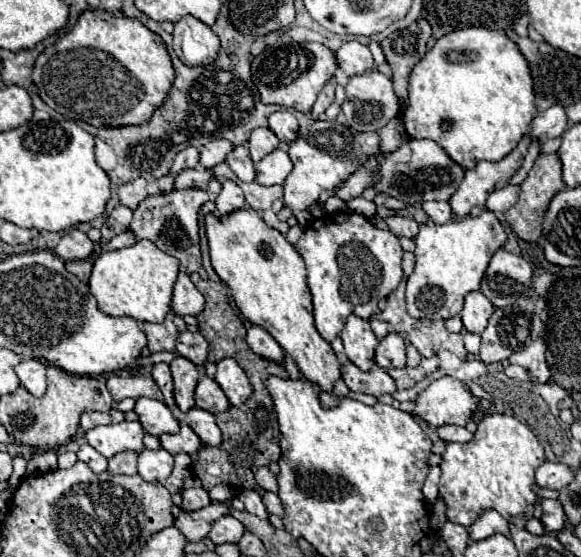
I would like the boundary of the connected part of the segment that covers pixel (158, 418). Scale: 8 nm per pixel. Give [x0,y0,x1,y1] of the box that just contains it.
[135,398,179,436]

